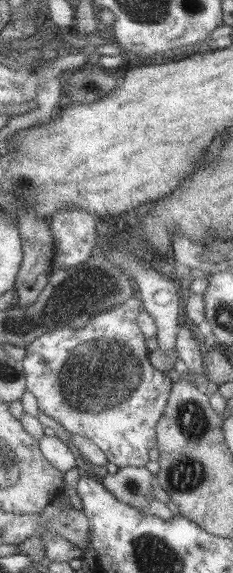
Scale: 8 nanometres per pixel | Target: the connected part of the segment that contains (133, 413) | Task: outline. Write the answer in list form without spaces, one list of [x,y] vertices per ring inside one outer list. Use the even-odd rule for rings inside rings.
[[[135,290],[131,299],[95,313],[79,329],[61,327],[42,333],[24,347],[22,359],[25,387],[37,400],[38,409],[69,433],[91,440],[107,461],[118,468],[141,468],[147,463],[147,451],[156,447],[155,425],[164,413],[172,383],[167,374],[155,369],[148,360],[145,338],[136,322],[141,305]]]

